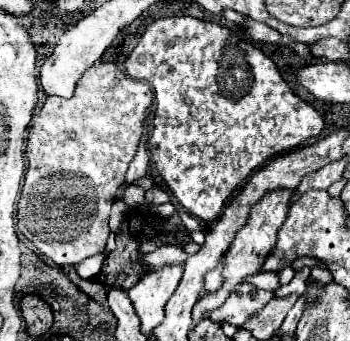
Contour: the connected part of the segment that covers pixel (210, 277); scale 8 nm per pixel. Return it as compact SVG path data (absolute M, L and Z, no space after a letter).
M219 263L215 269L211 269L211 271L207 271L205 273L205 291L211 291L211 293L215 293L215 291L219 291L221 289L221 285L223 285L223 275L221 275L221 271L223 271L223 263Z

